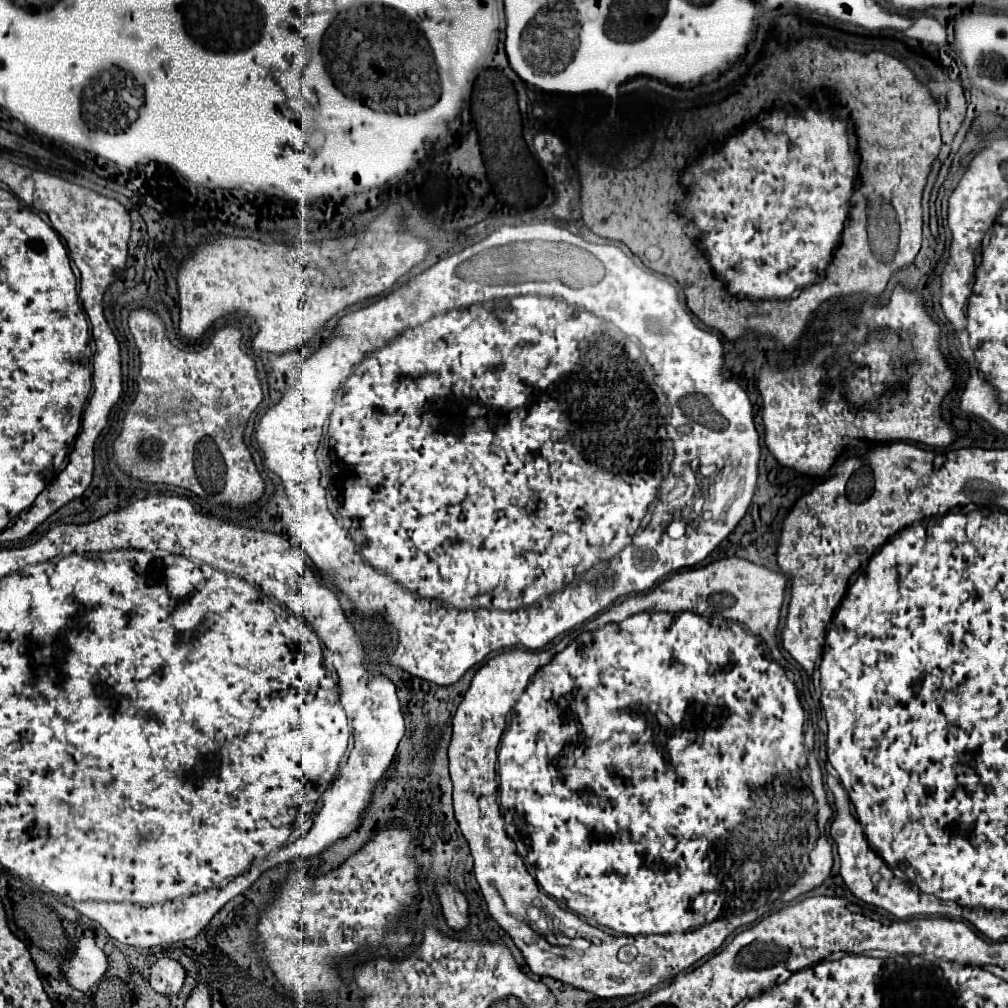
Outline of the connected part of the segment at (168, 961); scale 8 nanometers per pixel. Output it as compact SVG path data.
M160 958L150 968L150 986L160 994L176 994L184 984L184 968L172 958Z

